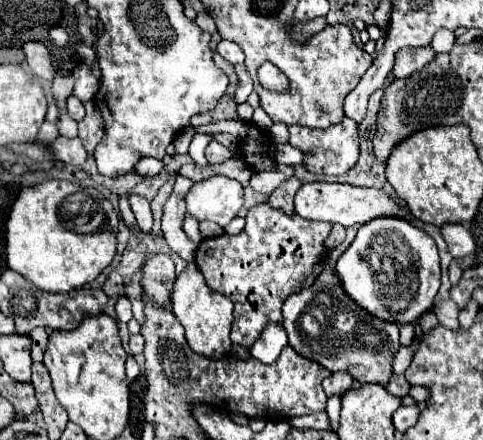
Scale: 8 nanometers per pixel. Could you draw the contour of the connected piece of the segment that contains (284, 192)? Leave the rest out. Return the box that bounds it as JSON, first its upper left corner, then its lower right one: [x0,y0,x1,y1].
[268,180,302,216]

